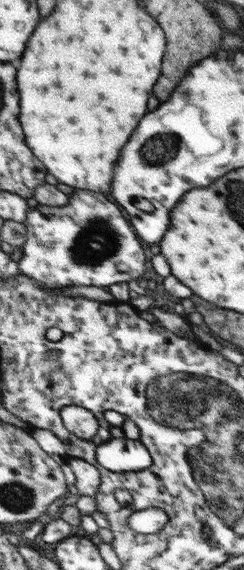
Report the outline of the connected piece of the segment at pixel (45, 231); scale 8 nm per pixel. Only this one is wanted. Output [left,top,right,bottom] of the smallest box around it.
[19,190,146,288]

